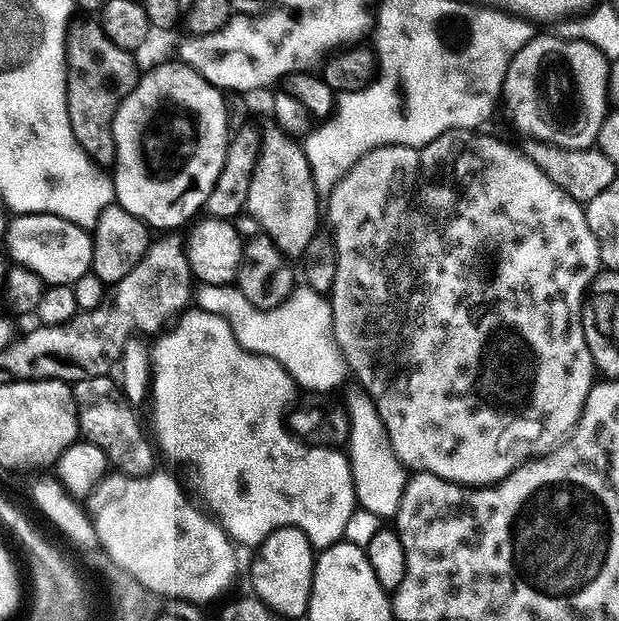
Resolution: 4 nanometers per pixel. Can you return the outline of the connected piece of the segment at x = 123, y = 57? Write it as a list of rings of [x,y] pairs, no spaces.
[[[84,16],[84,19],[73,21],[68,27],[68,38],[64,42],[64,48],[68,56],[68,111],[70,112],[70,128],[74,128],[74,140],[78,140],[78,144],[86,152],[86,156],[90,156],[100,166],[105,168],[111,167],[116,161],[116,145],[114,144],[114,116],[118,112],[118,108],[122,104],[122,100],[126,100],[126,96],[130,96],[130,92],[134,89],[140,80],[142,73],[141,67],[136,67],[133,51],[118,48],[118,44],[114,44],[114,40],[110,40],[110,36],[106,36],[106,32],[102,29],[99,21]]]

